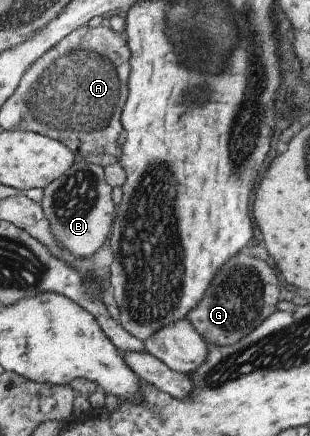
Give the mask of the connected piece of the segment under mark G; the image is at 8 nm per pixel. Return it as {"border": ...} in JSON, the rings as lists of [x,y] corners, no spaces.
{"border":[[[240,253],[222,265],[214,275],[202,301],[188,311],[187,319],[207,345],[226,347],[240,342],[248,333],[263,324],[272,313],[280,297],[278,273],[266,261]]]}

